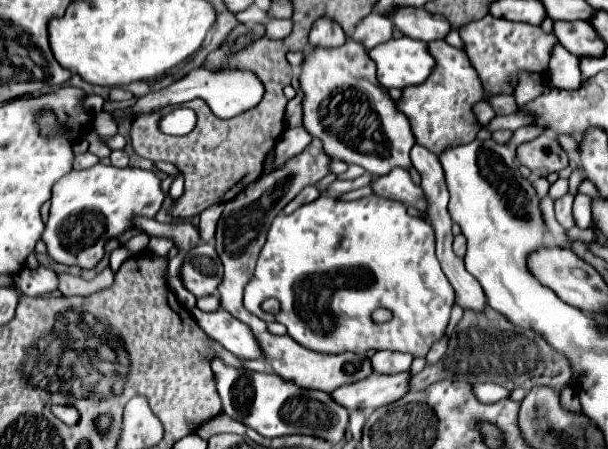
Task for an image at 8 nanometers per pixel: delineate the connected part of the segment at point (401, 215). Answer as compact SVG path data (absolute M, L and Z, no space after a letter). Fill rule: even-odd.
M321 196L293 214L277 214L259 254L255 274L245 286L243 300L251 314L265 322L281 322L295 342L315 352L365 354L369 350L393 350L421 358L445 334L451 306L455 304L455 290L437 262L431 224L409 216L403 202L377 196L345 202ZM267 298L281 302L277 314L267 314L261 308ZM377 308L391 310L391 320L383 324L373 322L371 314Z

